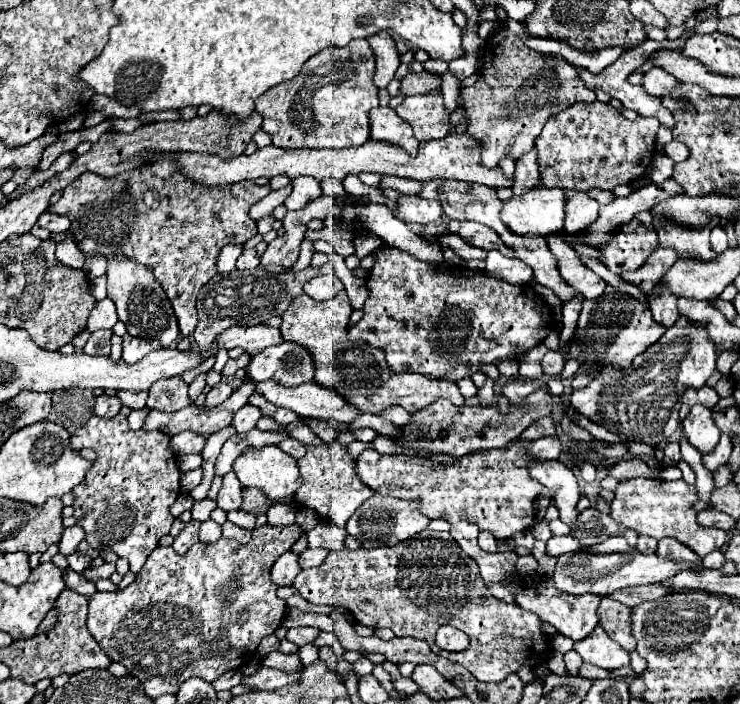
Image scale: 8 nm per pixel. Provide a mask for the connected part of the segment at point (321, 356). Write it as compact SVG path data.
M339 293L337 297L319 303L313 301L309 295L297 297L289 309L283 313L281 323L281 335L285 341L297 341L299 345L305 345L315 359L317 371L315 381L325 387L337 389L341 395L345 395L353 405L357 405L365 413L381 413L381 409L389 405L401 405L409 413L415 413L417 409L433 403L439 397L449 399L453 405L463 405L465 399L459 393L455 383L447 383L441 379L427 379L419 373L389 373L389 367L385 365L385 357L377 349L369 349L367 353L359 353L359 359L345 359L345 349L339 349L341 337L347 337L347 321L351 317L351 303L347 299L347 293Z

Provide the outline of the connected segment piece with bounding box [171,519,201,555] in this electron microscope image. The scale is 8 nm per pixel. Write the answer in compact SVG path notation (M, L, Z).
M191 519L189 523L185 523L185 527L183 527L183 531L175 537L175 541L173 541L173 549L181 555L181 553L187 553L189 551L189 547L191 545L195 545L197 541L199 541L199 521L195 521L195 519Z

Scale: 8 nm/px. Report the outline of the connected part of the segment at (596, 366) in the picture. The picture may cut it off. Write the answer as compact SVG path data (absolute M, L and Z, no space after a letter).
M619 291L603 293L597 299L583 301L583 311L579 315L575 333L573 333L571 341L567 343L567 355L563 353L563 349L549 351L541 359L541 367L543 367L545 375L559 377L559 373L565 365L565 359L573 357L591 375L597 375L605 365L615 367L615 369L627 369L631 365L631 361L639 353L643 353L647 347L651 347L663 333L665 333L665 327L657 325L657 321L653 321L651 311L637 299L633 299L631 295L619 293Z

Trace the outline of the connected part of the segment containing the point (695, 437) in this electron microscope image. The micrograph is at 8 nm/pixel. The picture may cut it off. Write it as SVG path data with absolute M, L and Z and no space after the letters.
M695 405L681 425L689 437L689 443L695 445L701 453L711 451L719 443L721 433L713 421L713 411L705 405Z

